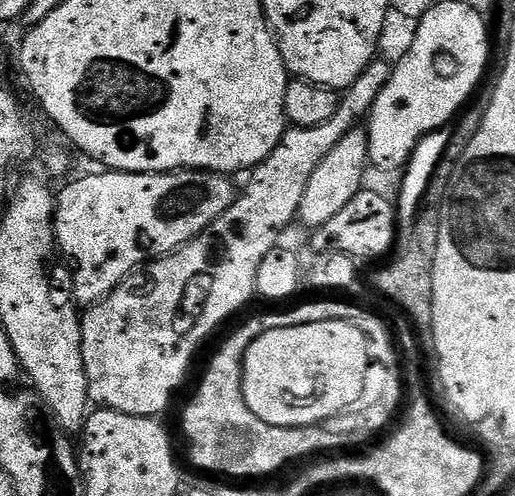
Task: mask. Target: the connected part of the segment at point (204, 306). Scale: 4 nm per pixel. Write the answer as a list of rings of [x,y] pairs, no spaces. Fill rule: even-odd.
[[[376,60],[368,64],[365,72],[340,97],[337,112],[325,124],[316,126],[291,126],[284,130],[283,139],[269,152],[263,163],[250,171],[247,187],[242,187],[235,203],[230,206],[198,238],[187,242],[164,258],[148,261],[141,272],[132,273],[102,302],[82,311],[81,352],[85,360],[89,399],[96,407],[125,412],[129,416],[153,418],[162,415],[162,410],[171,402],[175,389],[187,378],[187,369],[199,350],[199,345],[230,316],[252,297],[256,297],[257,268],[261,260],[280,245],[279,230],[283,230],[299,217],[301,196],[313,176],[313,168],[329,156],[337,140],[350,130],[356,129],[370,115],[371,105],[381,96],[381,88],[389,80],[392,63]]]

